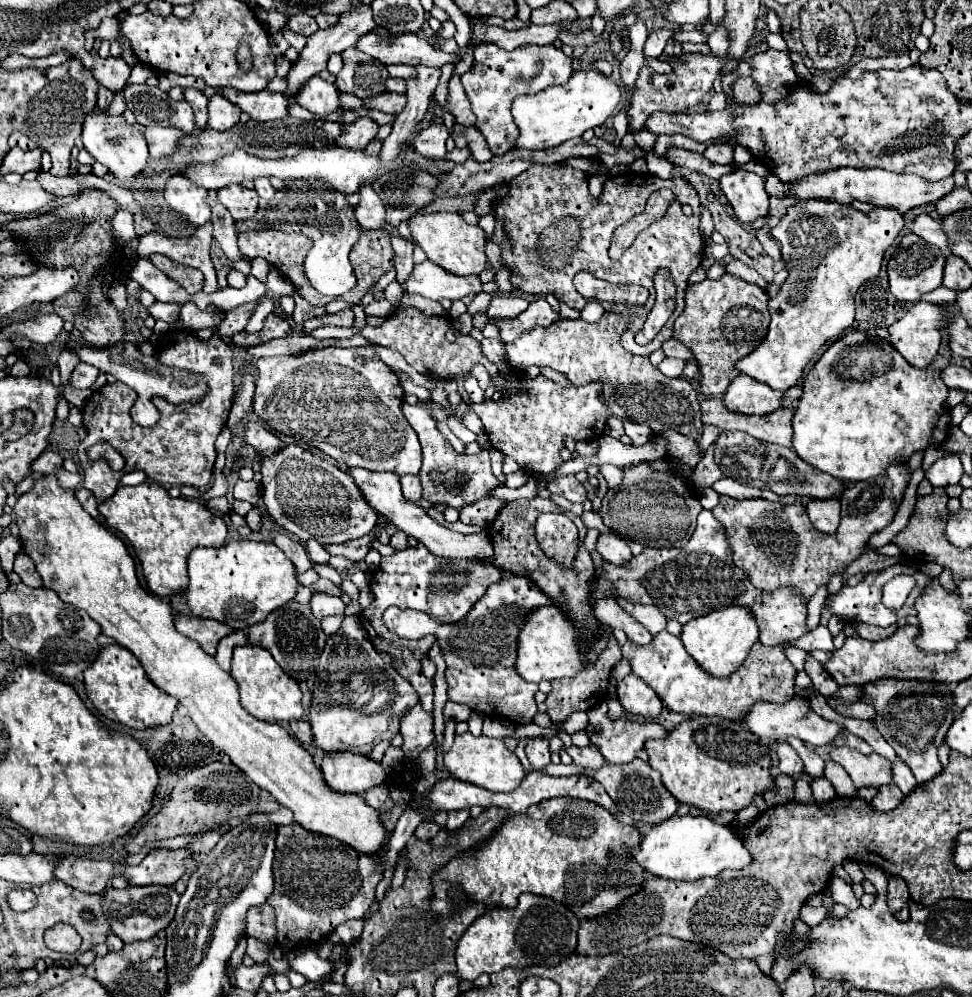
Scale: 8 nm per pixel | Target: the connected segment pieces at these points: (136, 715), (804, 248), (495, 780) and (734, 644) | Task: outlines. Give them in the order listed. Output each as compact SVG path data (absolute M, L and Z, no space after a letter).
M107 645L97 655L95 665L85 671L85 689L87 697L95 705L95 709L107 719L127 725L131 729L149 729L171 723L171 715L177 709L177 699L157 689L139 659L121 645Z
M803 201L801 205L793 205L781 217L777 227L771 229L771 235L779 241L785 267L789 269L787 281L781 285L779 293L769 299L771 325L763 343L739 359L735 369L739 375L753 377L775 391L787 391L799 383L807 363L815 357L815 353L829 341L837 339L845 329L853 325L855 317L855 293L857 289L871 277L879 273L883 255L887 247L895 241L895 237L905 227L903 215L895 209L875 207L869 213L857 211L851 205L837 205L825 201Z
M471 733L455 737L453 747L445 753L445 767L453 777L485 787L489 791L513 791L525 777L523 765L519 763L517 755L505 747L503 739L491 739L485 735L473 737Z
M731 605L725 609L717 609L713 613L707 613L703 617L697 617L697 619L685 623L683 633L681 633L681 641L687 649L687 653L693 655L693 659L703 669L709 669L709 673L713 673L717 677L733 673L733 669L737 669L737 665L741 665L741 661L745 661L751 645L757 639L759 639L757 621L755 621L751 609L741 607L741 605Z

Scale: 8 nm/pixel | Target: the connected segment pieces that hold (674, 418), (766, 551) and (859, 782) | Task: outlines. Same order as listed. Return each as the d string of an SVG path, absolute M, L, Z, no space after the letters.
M605 311L595 323L587 323L583 319L559 319L549 327L533 327L513 343L505 345L509 365L519 371L525 371L531 365L551 367L563 373L573 385L599 383L603 387L601 395L609 407L609 415L647 425L655 433L673 429L699 441L703 433L701 407L691 383L681 377L665 377L649 363L649 357L625 351L621 345L623 327L613 323L603 325L603 321L625 321L625 317Z
M893 463L887 467L885 475L867 479L867 481L857 481L851 483L839 497L841 503L841 525L837 529L837 533L827 535L817 531L803 505L781 505L781 503L769 503L765 499L731 499L731 497L719 497L719 505L713 509L713 515L725 525L727 529L727 537L733 549L733 559L737 561L737 565L741 569L745 569L745 573L749 573L749 579L753 581L753 585L757 585L757 589L761 591L769 591L769 589L777 589L777 585L793 585L797 589L801 589L803 597L809 599L819 585L827 585L829 577L835 573L841 573L847 569L849 563L853 563L859 555L863 555L863 549L869 541L869 537L881 529L885 529L895 513L897 507L903 499L903 493L907 489L907 483L911 479L911 473L907 469L905 463Z
M835 747L831 751L831 759L837 761L849 773L849 777L853 779L853 783L858 789L857 796L868 803L872 801L878 791L877 788L872 787L889 785L893 781L891 761L877 753L863 755L853 749Z

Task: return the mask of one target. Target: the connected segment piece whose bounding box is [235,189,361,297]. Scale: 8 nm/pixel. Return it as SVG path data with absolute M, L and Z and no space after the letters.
M333 189L311 193L311 191L277 191L273 201L259 207L251 221L235 221L237 233L245 231L287 231L303 233L313 241L313 247L305 259L305 273L311 285L329 297L341 297L355 287L355 273L349 263L349 251L361 235L361 225L353 217L353 207L347 205L343 193L333 193Z

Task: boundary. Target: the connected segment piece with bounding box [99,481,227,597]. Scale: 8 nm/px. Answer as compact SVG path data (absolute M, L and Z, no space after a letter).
M147 481L135 487L119 487L113 497L99 505L107 527L123 533L133 545L149 589L167 597L183 591L187 585L187 555L195 547L221 547L227 537L227 525L219 515L213 515L201 501L171 497L165 487Z

